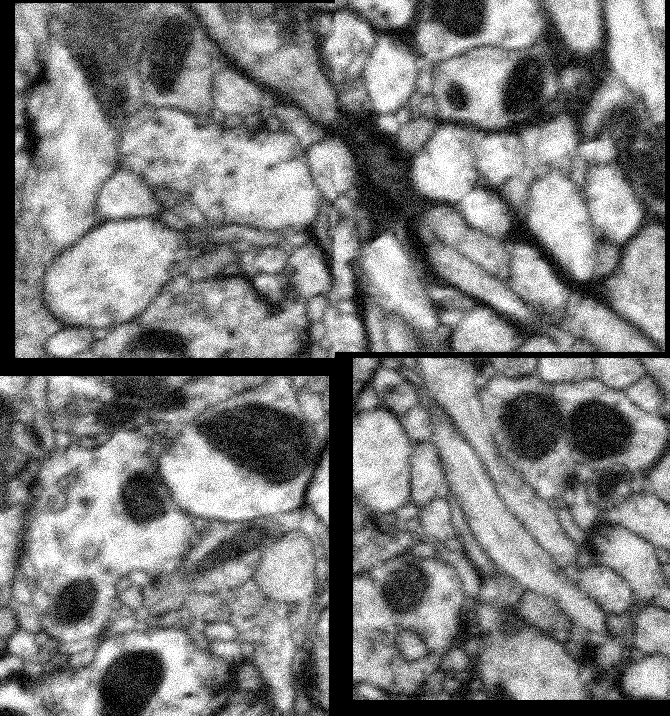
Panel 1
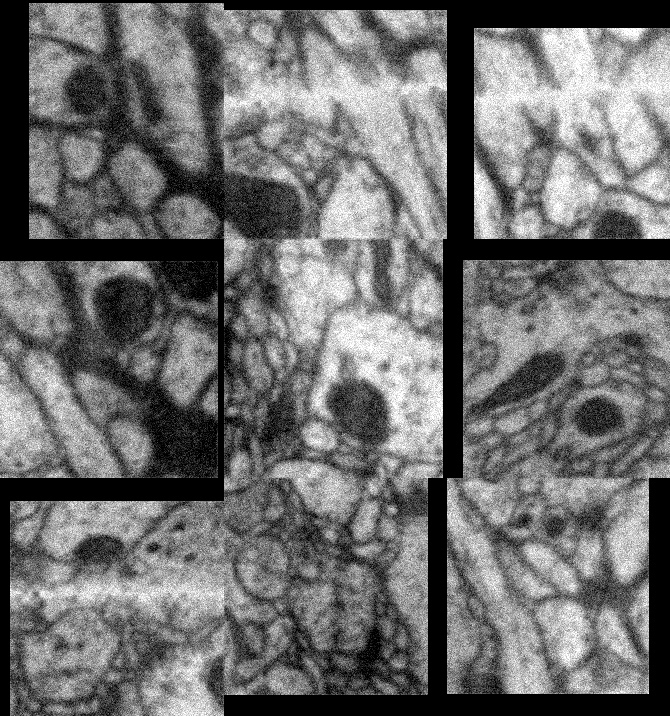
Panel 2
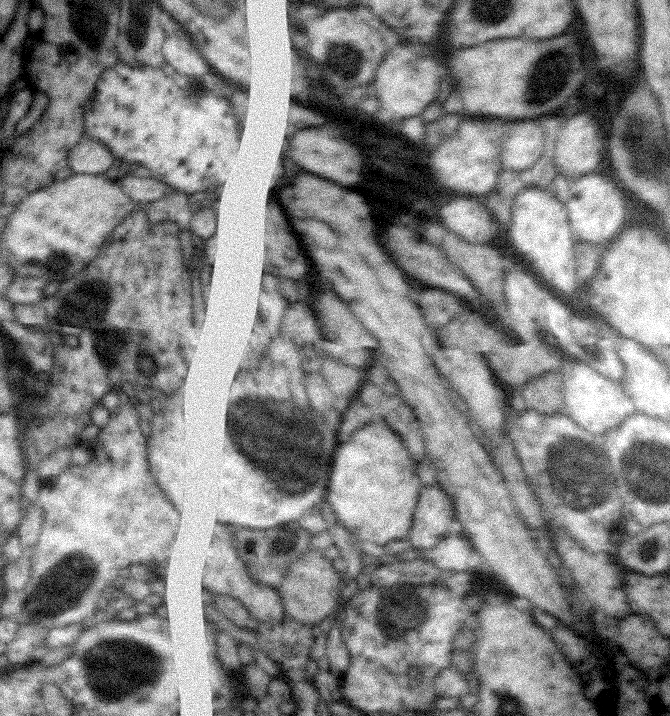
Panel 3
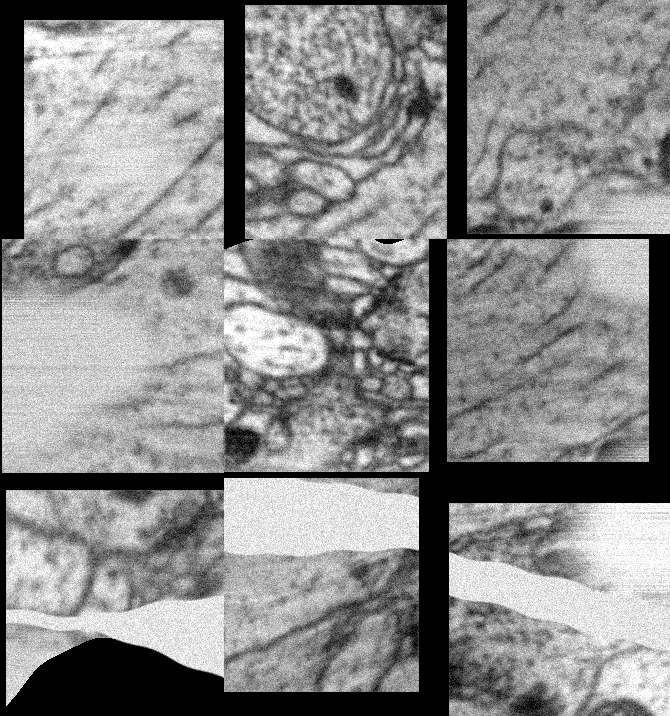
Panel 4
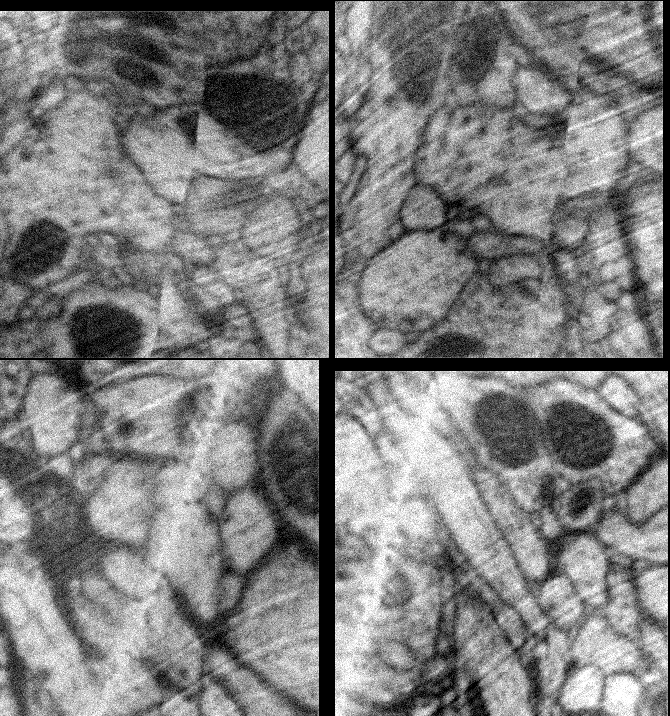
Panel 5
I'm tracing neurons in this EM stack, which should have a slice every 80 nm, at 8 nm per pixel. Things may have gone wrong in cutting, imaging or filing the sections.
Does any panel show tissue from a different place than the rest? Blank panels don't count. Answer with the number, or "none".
4

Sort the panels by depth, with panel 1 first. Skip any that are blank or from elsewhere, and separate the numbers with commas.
1, 5, 3, 2

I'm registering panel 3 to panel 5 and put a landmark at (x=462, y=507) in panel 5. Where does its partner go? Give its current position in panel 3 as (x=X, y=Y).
(x=508, y=546)

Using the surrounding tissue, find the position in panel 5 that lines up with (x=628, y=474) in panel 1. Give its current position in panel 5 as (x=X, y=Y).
(x=607, y=487)

